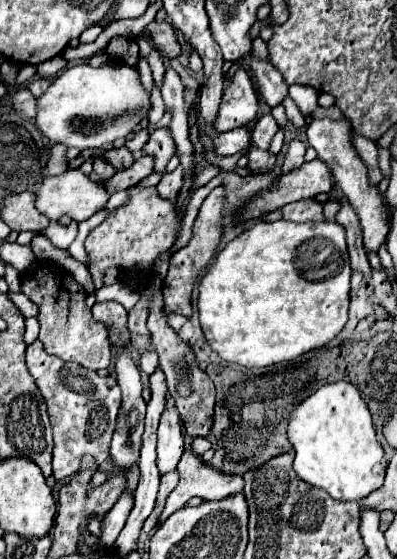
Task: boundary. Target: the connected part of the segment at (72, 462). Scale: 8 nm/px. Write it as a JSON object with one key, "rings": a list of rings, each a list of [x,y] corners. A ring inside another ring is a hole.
{"rings":[[[35,341],[33,345],[27,347],[27,369],[29,369],[31,377],[35,379],[39,393],[43,395],[43,401],[47,403],[47,411],[49,411],[49,419],[51,419],[51,427],[53,427],[53,441],[55,441],[53,477],[57,481],[61,481],[65,477],[75,475],[83,455],[91,455],[91,457],[95,457],[97,463],[103,463],[109,457],[109,443],[111,443],[111,435],[115,431],[115,419],[117,419],[117,411],[121,405],[121,391],[119,391],[117,379],[111,375],[99,377],[95,371],[83,369],[77,363],[67,363],[59,357],[53,357],[43,349],[41,341]]]}

